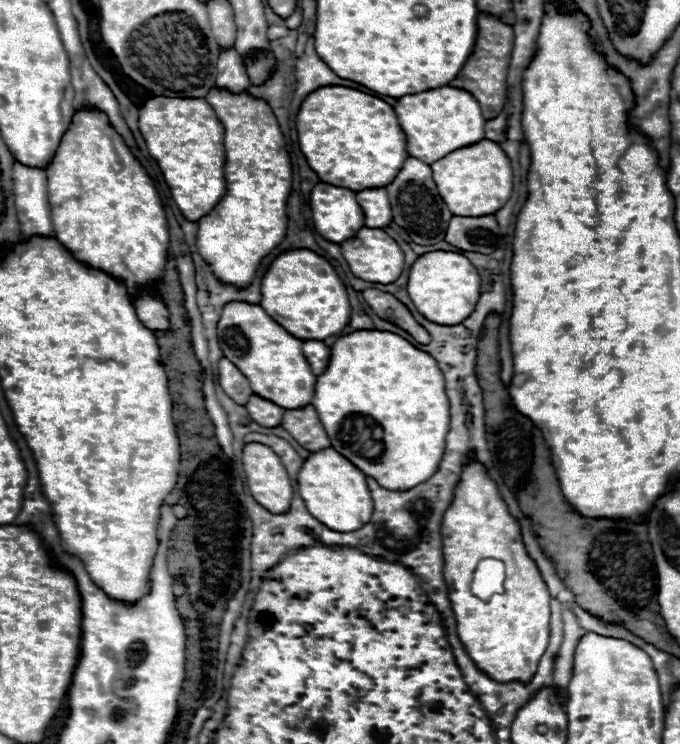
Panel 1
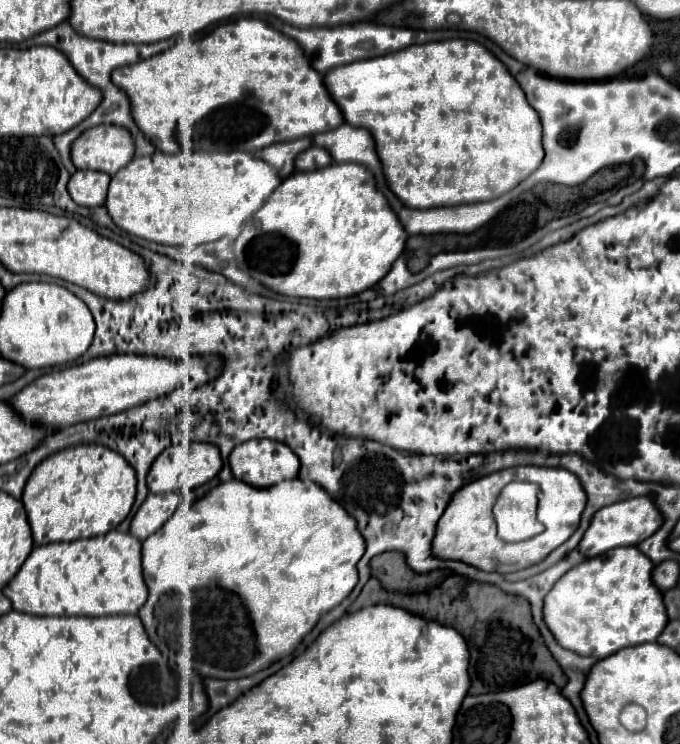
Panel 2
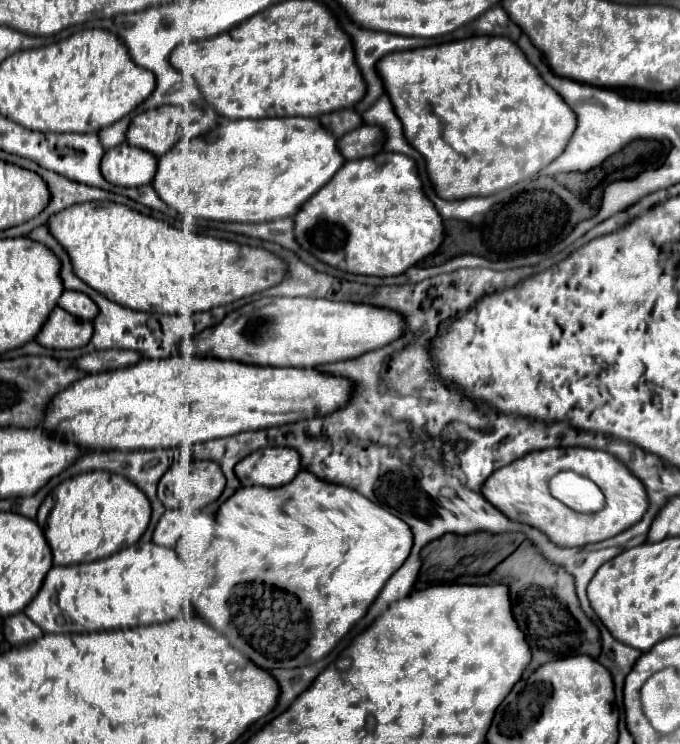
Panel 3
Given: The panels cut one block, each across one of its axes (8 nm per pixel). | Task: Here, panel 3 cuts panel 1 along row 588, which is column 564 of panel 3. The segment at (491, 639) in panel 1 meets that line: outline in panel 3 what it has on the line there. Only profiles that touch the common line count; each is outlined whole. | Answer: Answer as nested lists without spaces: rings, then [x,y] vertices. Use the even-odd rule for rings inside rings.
[[[552,448],[530,452],[528,456],[496,470],[482,484],[482,494],[512,522],[522,522],[536,530],[540,528],[540,532],[546,534],[552,544],[564,548],[580,548],[612,538],[636,524],[648,508],[644,488],[640,488],[640,482],[628,472],[628,468],[624,468],[624,464],[620,464],[620,460],[616,460],[612,454],[592,448]],[[562,470],[572,470],[580,476],[590,478],[602,490],[606,506],[600,512],[582,514],[552,498],[552,494],[548,492],[548,482]]]

